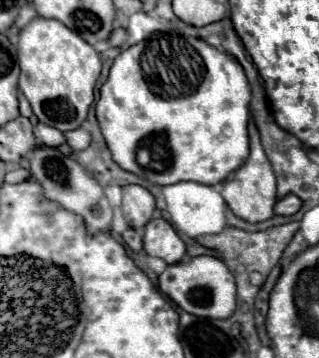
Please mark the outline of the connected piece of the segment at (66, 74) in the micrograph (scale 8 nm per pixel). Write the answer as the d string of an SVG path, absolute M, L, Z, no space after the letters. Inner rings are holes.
M34 17L22 31L18 41L20 81L18 87L30 101L32 113L40 123L62 133L78 129L94 103L94 85L100 75L100 55L78 33L54 19Z

